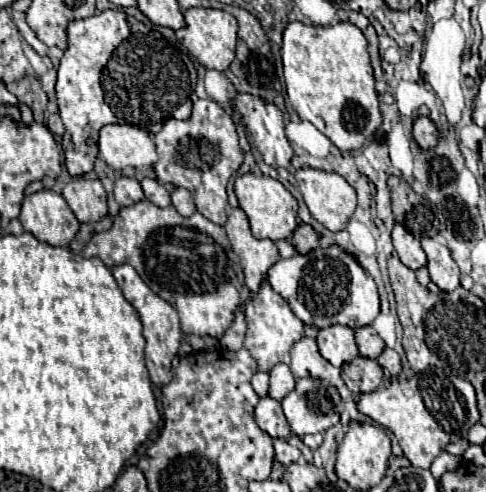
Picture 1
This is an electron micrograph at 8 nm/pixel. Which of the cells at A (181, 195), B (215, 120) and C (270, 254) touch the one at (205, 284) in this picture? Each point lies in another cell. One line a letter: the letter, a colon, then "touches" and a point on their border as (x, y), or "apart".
A: touches (182, 214)
B: touches (209, 219)
C: touches (236, 254)

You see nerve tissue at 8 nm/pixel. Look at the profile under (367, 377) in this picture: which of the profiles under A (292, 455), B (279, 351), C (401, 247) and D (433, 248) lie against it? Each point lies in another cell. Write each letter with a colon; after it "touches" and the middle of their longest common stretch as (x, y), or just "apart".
A: apart
B: apart
C: apart
D: apart

